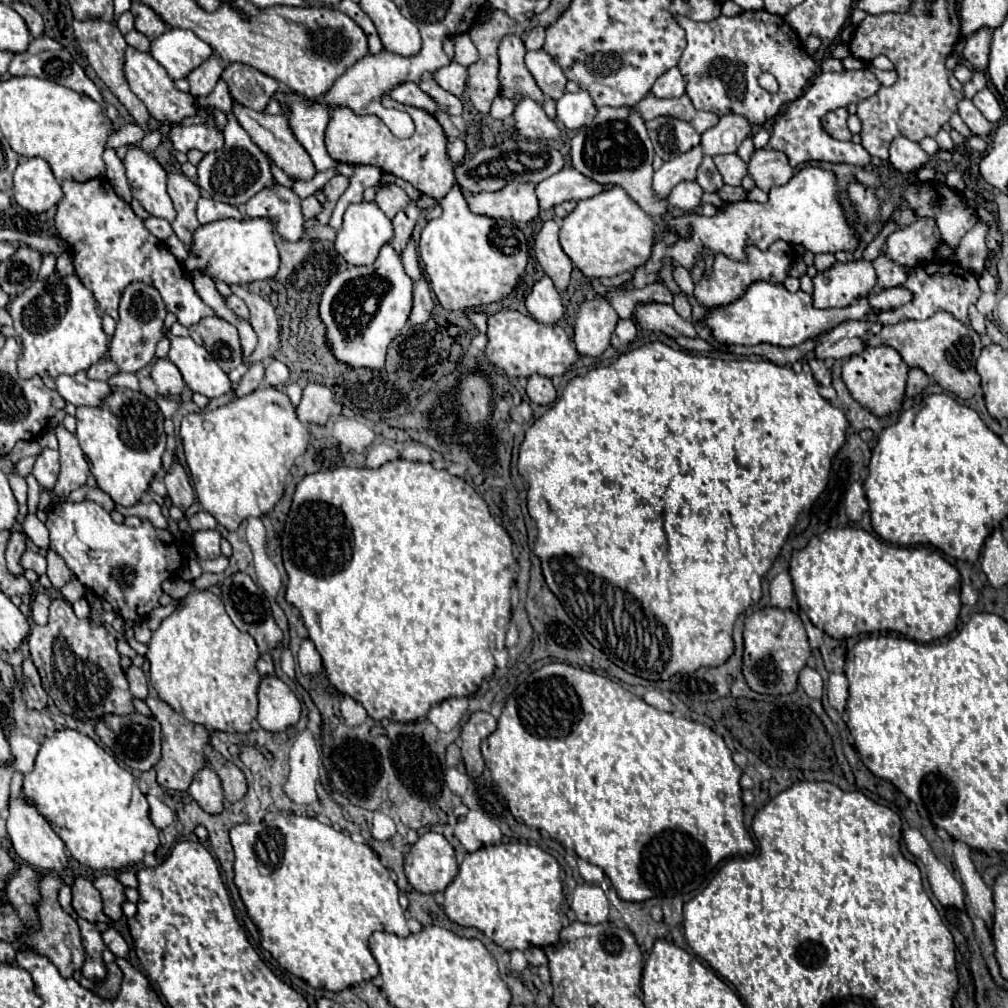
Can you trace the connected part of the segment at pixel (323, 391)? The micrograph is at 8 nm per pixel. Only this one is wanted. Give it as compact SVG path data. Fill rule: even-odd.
M309 382L303 388L303 396L297 406L297 416L303 424L325 424L337 414L341 414L341 404L327 386Z

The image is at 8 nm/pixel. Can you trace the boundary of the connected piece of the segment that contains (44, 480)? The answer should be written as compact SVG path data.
M49 448L41 450L33 466L33 476L37 478L41 488L51 490L53 484L57 482L57 472L59 472L59 452L49 450Z

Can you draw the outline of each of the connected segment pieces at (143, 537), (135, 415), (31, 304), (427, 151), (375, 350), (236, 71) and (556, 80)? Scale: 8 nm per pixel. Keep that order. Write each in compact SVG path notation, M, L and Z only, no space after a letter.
M65 502L49 510L47 530L51 548L65 560L75 578L101 600L113 604L113 610L131 622L143 622L159 606L161 584L177 574L183 556L181 544L169 530L157 530L149 520L139 528L115 524L97 502Z
M115 390L107 394L101 406L79 406L75 414L77 422L77 440L81 444L81 450L85 452L89 460L91 474L97 480L97 486L107 492L115 504L119 506L135 506L143 492L149 488L153 476L161 470L161 456L165 452L165 430L163 430L163 412L155 404L155 400L147 398L143 392L135 390Z
M51 274L47 280L37 280L33 282L31 288L21 292L17 298L13 298L7 304L7 312L13 318L13 328L15 328L15 338L21 346L21 358L19 358L19 374L23 378L29 376L43 376L45 372L49 376L59 376L59 374L77 374L81 370L89 370L97 360L101 360L107 350L109 350L109 340L107 334L103 332L101 326L101 316L97 312L97 300L93 292L89 292L77 274L69 276L57 276Z
M383 96L383 106L407 112L415 122L415 134L407 140L399 140L377 116L353 116L349 108L337 108L337 112L331 114L325 134L327 152L337 162L379 166L385 172L411 182L421 194L427 194L439 202L453 186L453 166L447 154L447 136L441 124L425 110L397 104L389 96Z
M385 244L371 266L349 266L335 274L321 298L319 316L327 326L327 342L337 360L353 368L381 370L393 336L405 326L413 302L413 280L405 274L401 256Z
M231 64L223 70L221 78L229 84L231 98L253 110L263 110L273 98L273 94L279 90L279 82L275 78L251 66L245 72L245 66Z
M535 50L525 54L525 66L533 74L537 86L541 92L553 100L559 100L565 94L565 84L567 78L561 72L559 64L545 52L545 50Z

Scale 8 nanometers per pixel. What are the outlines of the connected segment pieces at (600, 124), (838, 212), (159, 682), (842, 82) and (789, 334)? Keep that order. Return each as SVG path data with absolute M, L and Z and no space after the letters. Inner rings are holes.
M599 108L591 126L581 128L571 140L571 162L581 174L597 180L599 184L617 184L649 214L655 222L669 212L669 204L659 204L657 194L651 188L651 162L653 162L653 144L647 136L645 120L635 108Z
M807 166L801 168L785 186L777 186L771 188L769 192L769 202L767 204L759 204L759 202L749 202L749 200L741 200L741 202L729 202L723 204L717 214L713 218L705 218L701 214L687 214L683 218L677 218L677 228L681 228L681 240L677 244L673 244L673 248L665 248L665 244L661 242L661 234L659 240L653 246L653 254L651 258L635 270L635 282L627 284L627 288L643 288L647 284L651 284L653 280L659 280L657 272L661 270L661 260L665 256L673 258L673 266L681 264L687 270L691 270L695 266L695 256L701 254L705 250L711 250L711 254L725 254L731 260L743 260L745 258L745 244L755 244L761 250L769 248L769 244L773 244L773 240L785 240L785 242L793 242L793 244L801 244L807 250L811 250L813 254L819 252L855 252L859 246L859 238L853 232L851 224L847 222L845 210L841 208L839 202L839 184L837 184L837 176L831 170L823 170L817 166ZM693 226L693 234L691 238L685 238L685 228Z
M191 590L177 600L177 608L167 616L149 640L147 658L151 662L149 680L163 702L183 714L193 724L203 724L213 732L249 732L257 716L257 688L261 676L255 668L259 660L255 640L239 632L225 612L221 598L209 590Z
M843 70L843 72L821 72L807 94L797 98L793 104L785 104L785 114L771 128L771 138L765 150L781 150L787 154L791 166L799 166L803 162L843 162L853 166L867 166L871 156L865 152L861 144L830 140L830 136L821 128L821 118L839 106L859 104L861 100L873 96L881 88L879 80L867 70Z
M753 282L747 286L745 294L735 302L719 308L709 308L705 318L699 322L703 328L711 332L711 336L721 344L741 344L753 346L761 342L769 342L773 346L797 346L809 338L817 338L831 328L835 328L841 320L861 320L861 316L871 316L871 308L865 298L859 298L847 308L829 308L817 310L811 304L811 296L805 292L791 294L783 284L769 282Z

